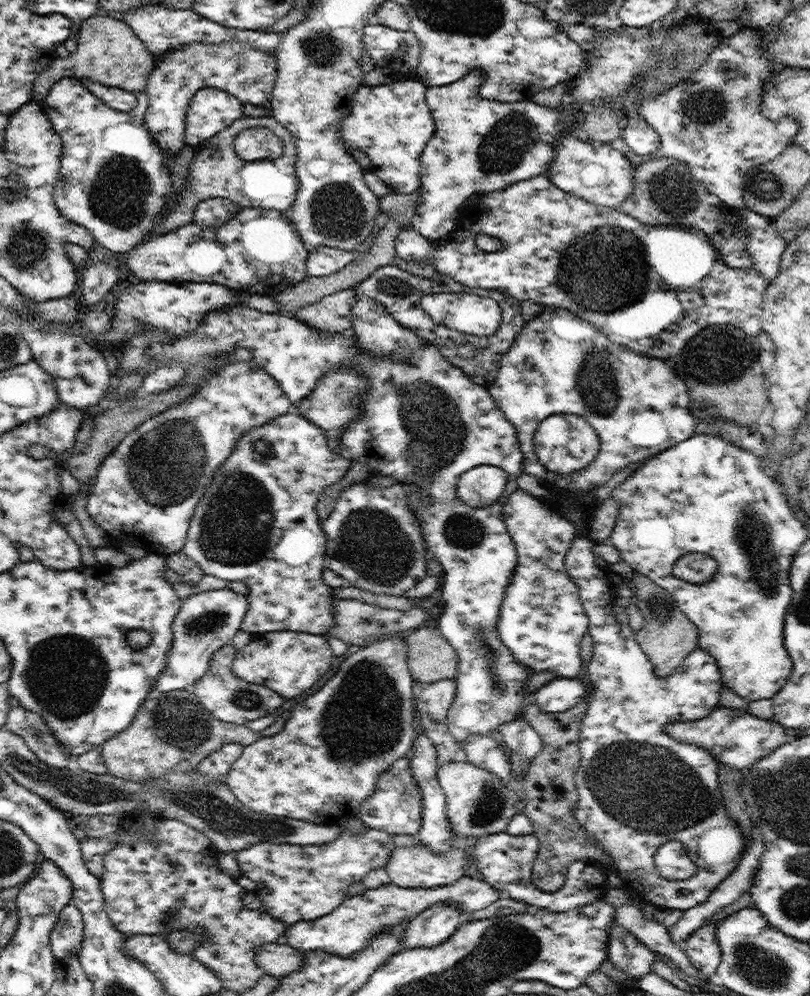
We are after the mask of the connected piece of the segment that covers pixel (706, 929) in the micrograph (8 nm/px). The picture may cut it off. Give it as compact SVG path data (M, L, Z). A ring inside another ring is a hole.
M717 923L702 925L684 942L684 952L703 978L714 979L722 953L716 938Z

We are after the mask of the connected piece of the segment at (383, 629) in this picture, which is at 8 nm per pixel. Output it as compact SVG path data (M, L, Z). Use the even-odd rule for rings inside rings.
M334 599L335 621L331 629L328 629L324 635L335 636L343 640L347 645L356 644L365 646L370 641L370 636L387 636L387 634L396 634L404 630L417 629L422 622L430 618L431 612L424 604L418 604L418 607L412 607L410 610L395 610L381 608L373 603L368 604L357 599Z

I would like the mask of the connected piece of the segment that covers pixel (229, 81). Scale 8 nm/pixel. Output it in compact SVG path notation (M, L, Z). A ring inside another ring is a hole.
M228 40L220 44L206 44L195 42L187 44L182 50L171 50L156 60L155 69L150 73L145 93L148 97L148 108L145 112L146 128L152 133L152 138L167 154L167 162L172 160L181 151L185 144L186 113L194 94L208 86L225 90L238 98L243 104L260 106L272 98L272 91L277 78L276 55L256 50L253 46L242 44L237 40Z

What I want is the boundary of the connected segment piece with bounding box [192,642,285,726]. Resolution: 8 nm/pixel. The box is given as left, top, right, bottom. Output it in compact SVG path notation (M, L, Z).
M230 642L212 654L208 670L194 684L192 691L200 704L219 721L248 725L254 719L274 712L285 701L281 694L264 685L250 684L233 673L232 665L236 647Z

